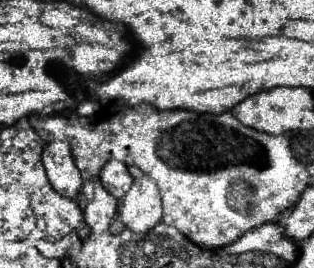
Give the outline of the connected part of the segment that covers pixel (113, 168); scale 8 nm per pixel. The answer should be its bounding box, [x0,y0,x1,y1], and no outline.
[98,159,132,199]

